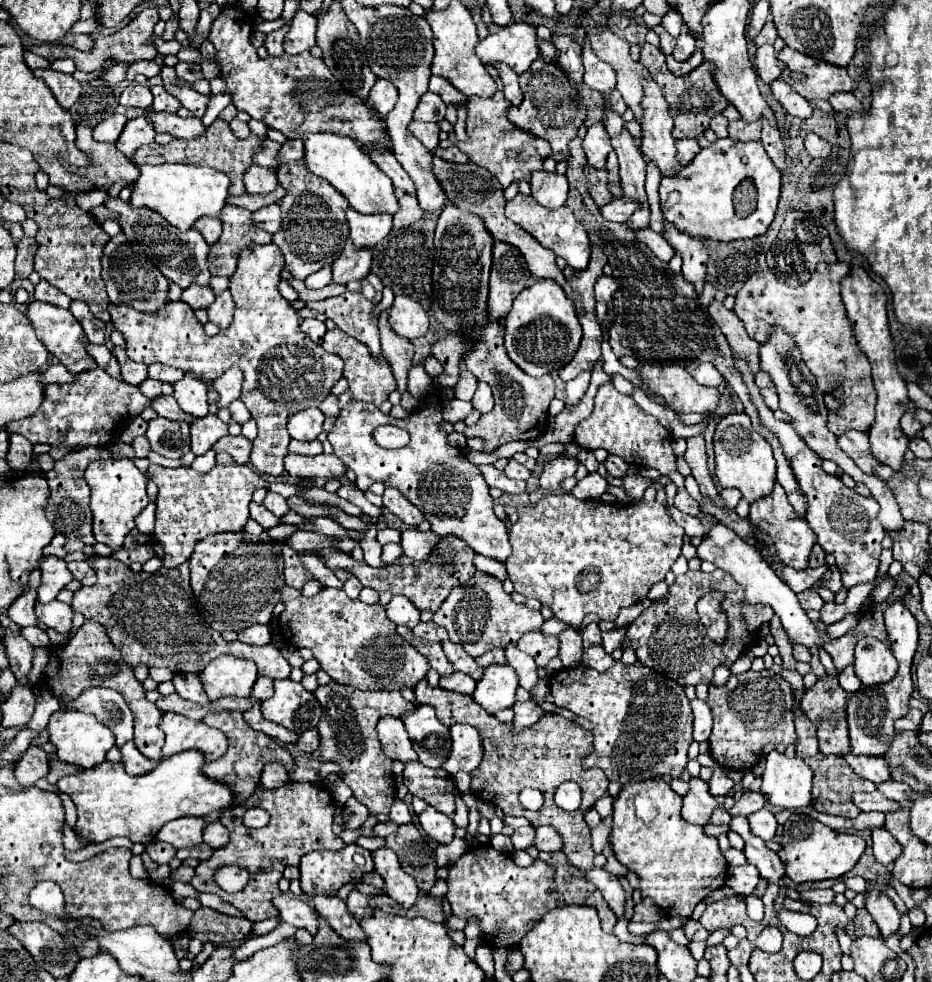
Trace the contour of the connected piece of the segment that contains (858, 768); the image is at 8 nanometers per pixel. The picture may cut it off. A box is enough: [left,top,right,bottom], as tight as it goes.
[844,754,892,786]

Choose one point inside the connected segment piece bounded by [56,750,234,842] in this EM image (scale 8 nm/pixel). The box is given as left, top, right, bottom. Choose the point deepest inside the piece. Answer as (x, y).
(110, 803)

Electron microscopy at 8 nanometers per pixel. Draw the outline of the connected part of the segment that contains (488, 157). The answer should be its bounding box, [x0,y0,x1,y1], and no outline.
[458,90,552,188]

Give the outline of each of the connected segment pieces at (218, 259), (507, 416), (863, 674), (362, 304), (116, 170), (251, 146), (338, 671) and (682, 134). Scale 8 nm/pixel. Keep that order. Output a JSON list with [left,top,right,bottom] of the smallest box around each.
[[208,204,256,278],[434,204,554,452],[856,638,896,686],[308,290,382,358],[70,124,140,190],[134,120,262,196],[280,585,430,690],[640,44,728,140]]

